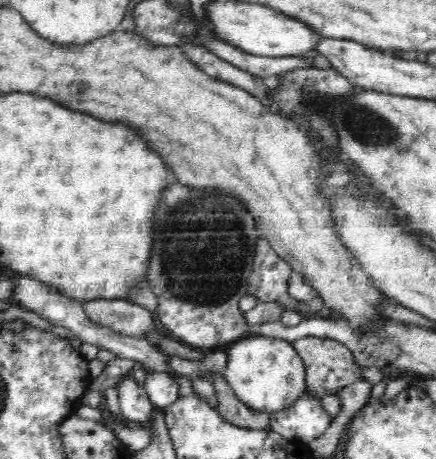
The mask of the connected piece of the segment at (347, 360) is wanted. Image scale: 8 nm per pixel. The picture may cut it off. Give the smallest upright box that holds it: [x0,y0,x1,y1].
[292,336,366,397]

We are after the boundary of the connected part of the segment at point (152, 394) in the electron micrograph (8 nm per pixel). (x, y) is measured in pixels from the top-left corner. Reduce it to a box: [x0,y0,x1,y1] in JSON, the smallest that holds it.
[142,371,181,410]

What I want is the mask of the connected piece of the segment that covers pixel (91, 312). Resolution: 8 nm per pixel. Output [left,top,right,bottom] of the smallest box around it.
[82,299,156,338]

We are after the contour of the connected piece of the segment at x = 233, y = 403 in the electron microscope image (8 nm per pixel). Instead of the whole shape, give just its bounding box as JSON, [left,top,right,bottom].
[201,373,271,429]

